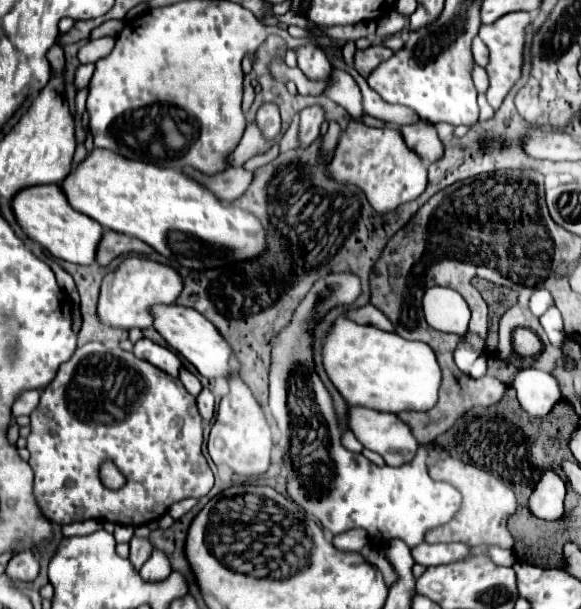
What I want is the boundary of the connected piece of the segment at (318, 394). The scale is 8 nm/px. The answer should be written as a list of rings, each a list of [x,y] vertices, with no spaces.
[[[335,268],[329,276],[323,276],[321,280],[313,284],[311,292],[299,304],[291,324],[279,334],[279,342],[273,348],[273,364],[271,364],[271,374],[269,374],[269,412],[273,414],[275,424],[279,428],[277,444],[283,450],[285,466],[293,470],[289,484],[287,484],[287,492],[301,508],[305,508],[307,514],[317,516],[321,526],[331,530],[333,534],[341,534],[351,528],[365,528],[369,534],[369,540],[377,542],[377,546],[387,544],[391,538],[401,538],[405,540],[409,548],[413,548],[423,542],[423,536],[427,530],[449,522],[455,516],[455,512],[461,506],[459,492],[445,482],[431,480],[431,476],[427,474],[427,460],[429,460],[427,446],[423,444],[419,444],[419,452],[415,454],[415,458],[399,468],[375,466],[363,454],[353,454],[345,450],[339,442],[341,430],[337,428],[331,396],[313,370],[313,348],[311,348],[313,324],[319,318],[323,318],[329,312],[329,308],[339,306],[339,304],[345,304],[345,306],[353,304],[359,292],[361,292],[359,278],[347,272],[345,268]]]

